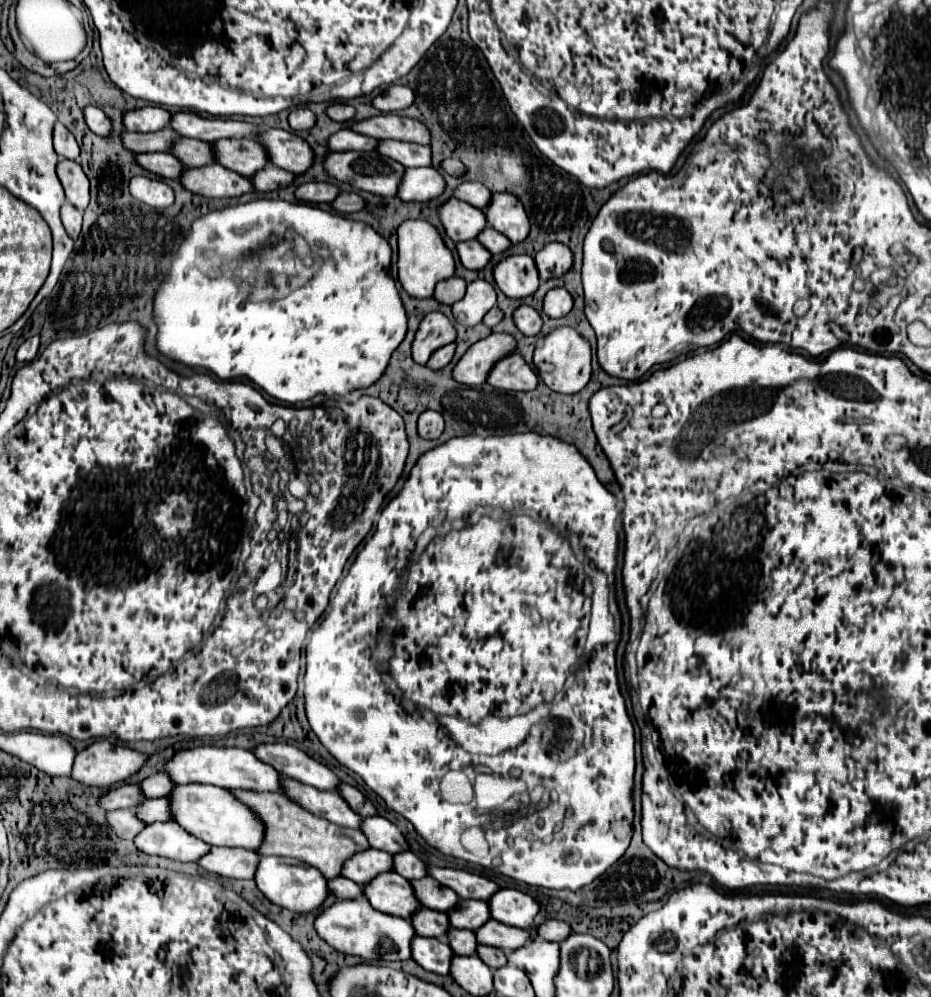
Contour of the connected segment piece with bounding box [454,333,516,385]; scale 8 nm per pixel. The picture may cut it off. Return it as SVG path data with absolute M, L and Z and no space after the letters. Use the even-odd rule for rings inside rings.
M492 333L476 341L454 367L454 379L464 385L478 385L488 379L488 371L498 359L516 353L516 339L508 333Z

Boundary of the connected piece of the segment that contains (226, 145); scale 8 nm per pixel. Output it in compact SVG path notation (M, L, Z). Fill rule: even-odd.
M220 139L214 143L214 151L218 163L240 175L252 177L254 173L270 165L268 151L256 139Z

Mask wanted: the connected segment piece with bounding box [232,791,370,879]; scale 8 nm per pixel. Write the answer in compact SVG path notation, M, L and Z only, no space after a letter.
M232 791L242 803L248 807L254 807L258 815L262 817L266 825L266 837L260 849L260 855L282 855L282 857L294 857L300 859L324 873L326 879L334 879L342 871L342 863L350 859L350 855L358 851L370 849L370 843L362 831L346 829L336 823L330 823L298 803L290 801L284 795L272 795L272 793L254 793L254 791Z

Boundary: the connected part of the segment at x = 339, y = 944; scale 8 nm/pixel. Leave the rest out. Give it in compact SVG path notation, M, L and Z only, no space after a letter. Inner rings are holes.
M366 897L352 899L352 901L350 899L336 901L332 907L322 911L322 915L316 919L316 931L336 951L356 955L368 963L378 963L380 959L386 959L386 961L410 959L410 943L416 935L408 919L400 919L400 917L376 911L374 907L370 907Z

